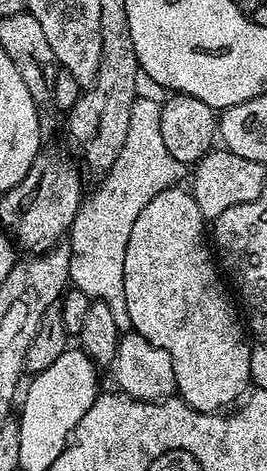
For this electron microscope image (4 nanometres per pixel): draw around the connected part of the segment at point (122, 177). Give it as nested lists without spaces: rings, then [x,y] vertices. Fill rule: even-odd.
[[[139,95],[132,103],[130,124],[127,125],[126,140],[119,156],[104,172],[101,183],[91,197],[84,200],[70,227],[70,284],[76,290],[87,293],[90,300],[108,304],[121,333],[132,330],[123,286],[123,264],[132,226],[154,197],[169,187],[182,184],[189,173],[188,166],[176,161],[168,152],[163,133],[160,132],[161,117],[161,103],[158,100]]]

